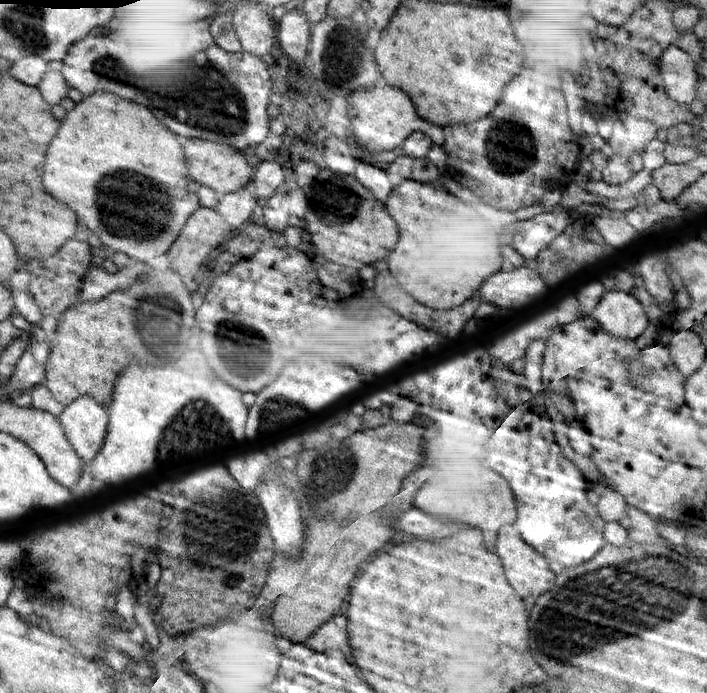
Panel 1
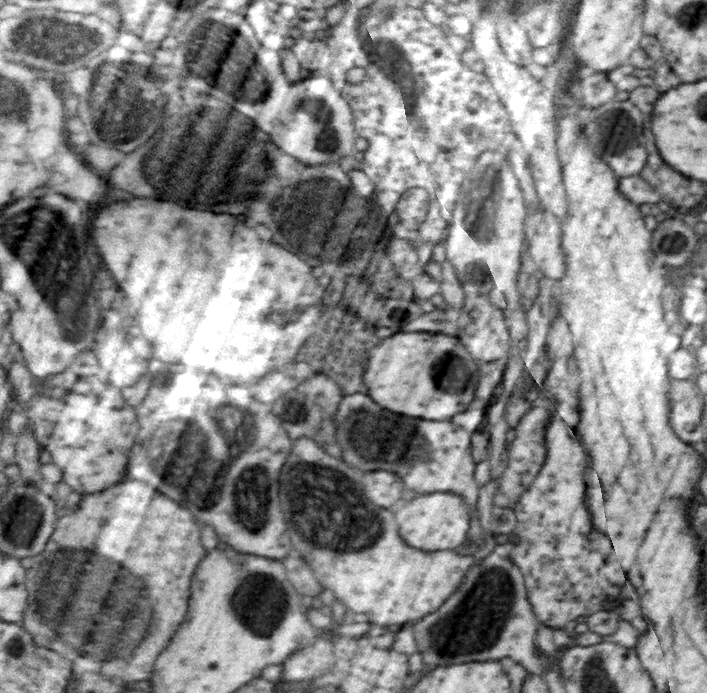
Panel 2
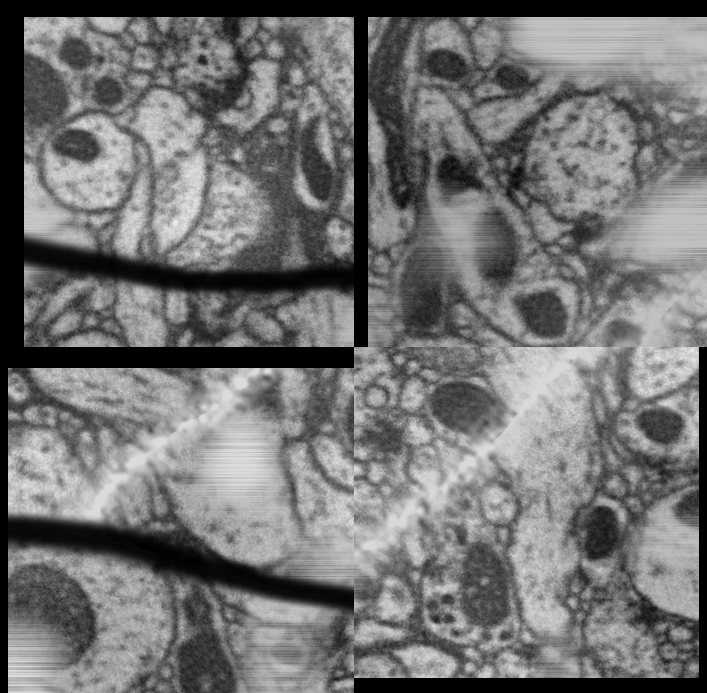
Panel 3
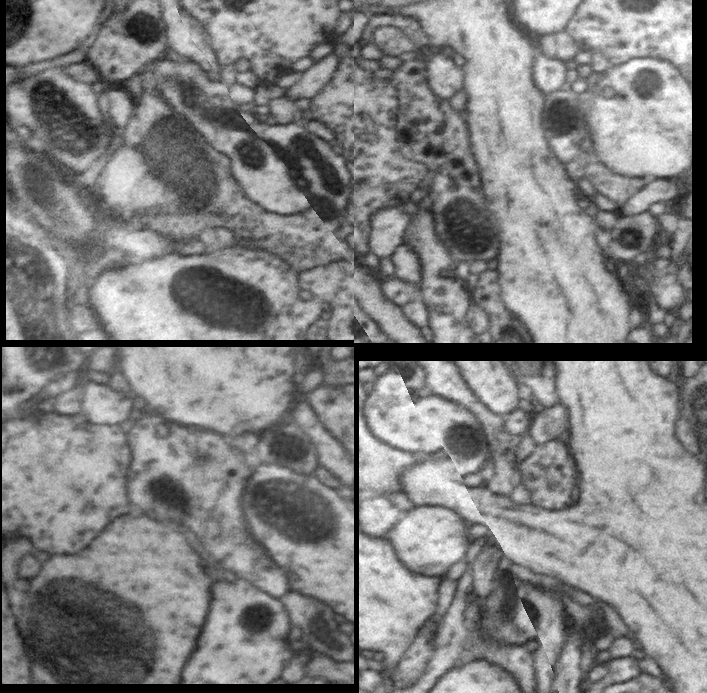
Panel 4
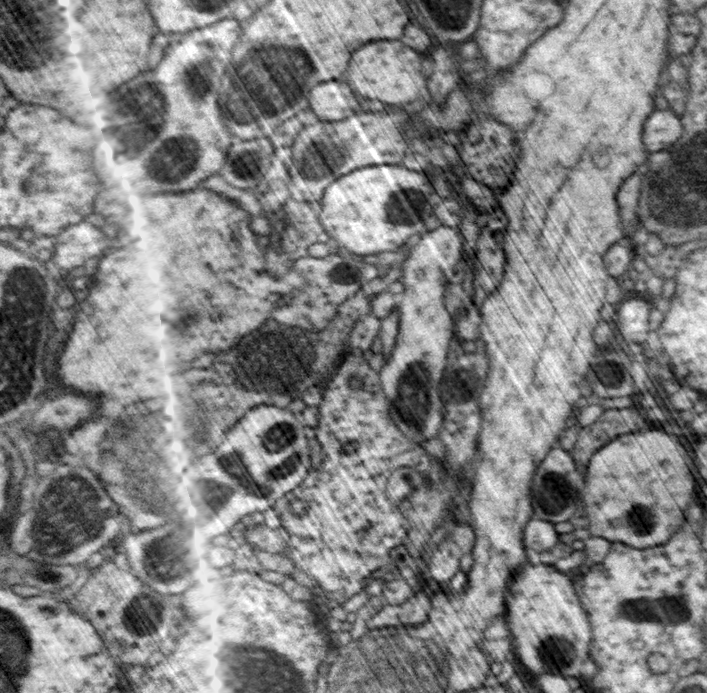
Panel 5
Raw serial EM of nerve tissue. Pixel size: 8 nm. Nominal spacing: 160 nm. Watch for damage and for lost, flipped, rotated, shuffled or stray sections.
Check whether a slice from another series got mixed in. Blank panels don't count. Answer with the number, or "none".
1

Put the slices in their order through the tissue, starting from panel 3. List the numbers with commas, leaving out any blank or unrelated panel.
3, 4, 5, 2

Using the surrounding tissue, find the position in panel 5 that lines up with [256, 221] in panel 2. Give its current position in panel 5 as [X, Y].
[203, 367]

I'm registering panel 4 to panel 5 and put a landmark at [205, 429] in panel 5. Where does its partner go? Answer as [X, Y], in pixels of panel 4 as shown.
[226, 179]

